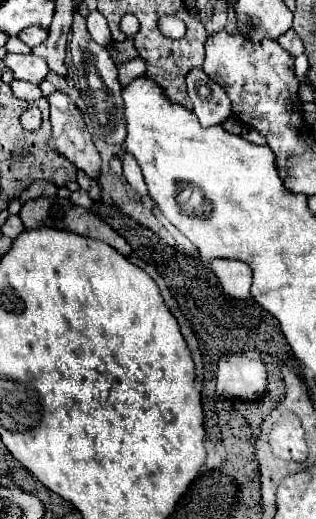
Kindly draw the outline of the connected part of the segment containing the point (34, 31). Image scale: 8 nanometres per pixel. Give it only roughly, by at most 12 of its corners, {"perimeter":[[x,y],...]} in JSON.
{"perimeter":[[39,26],[25,28],[19,38],[27,46],[37,46],[47,38]]}

